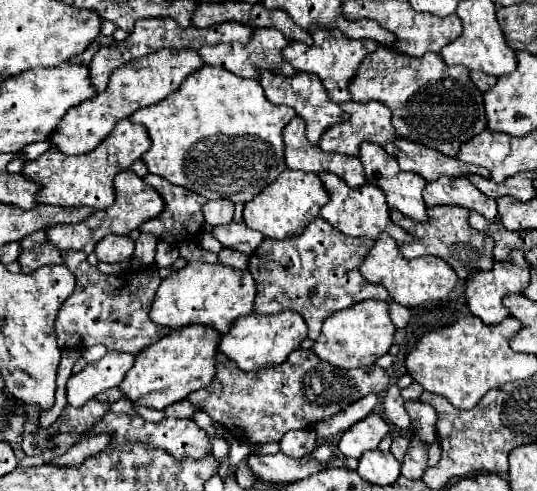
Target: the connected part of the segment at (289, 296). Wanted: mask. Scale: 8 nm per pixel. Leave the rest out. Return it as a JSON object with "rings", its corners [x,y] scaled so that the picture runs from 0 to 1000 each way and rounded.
{"rings":[[[592,440],[559,481],[510,493],[492,485],[488,497],[466,521],[466,554],[477,570],[477,619],[480,640],[514,640],[525,631],[551,631],[574,660],[574,688],[588,692],[600,676],[600,660],[622,635],[644,631],[674,611],[723,611],[723,591],[708,578],[682,574],[670,558],[670,538],[693,509],[696,489],[655,485],[626,468],[600,440]]]}

